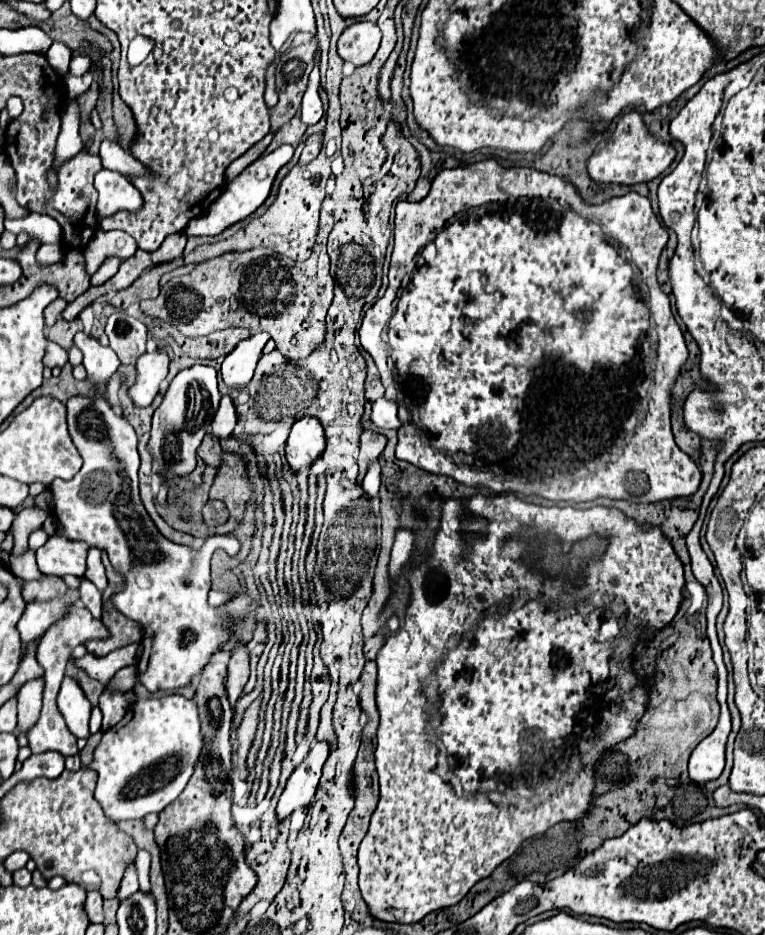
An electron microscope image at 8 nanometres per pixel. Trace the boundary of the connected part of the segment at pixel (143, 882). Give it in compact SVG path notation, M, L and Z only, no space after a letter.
M138 850L134 864L136 864L136 870L138 870L138 878L140 878L140 890L150 890L150 882L148 882L150 854L146 850Z

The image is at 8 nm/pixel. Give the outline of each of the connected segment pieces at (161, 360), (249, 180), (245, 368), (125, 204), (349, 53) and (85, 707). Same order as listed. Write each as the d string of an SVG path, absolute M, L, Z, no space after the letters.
M158 350L154 354L146 352L144 356L140 356L136 364L136 382L128 388L128 396L132 398L134 406L138 408L150 406L166 374L168 374L168 356L164 350Z
M284 144L280 148L276 148L274 152L266 154L266 156L260 156L256 162L252 162L238 178L234 178L232 182L228 182L224 186L220 196L210 204L207 212L201 216L192 219L184 232L188 237L197 237L197 236L216 236L224 231L229 226L240 222L242 218L248 218L252 212L256 212L264 200L268 198L270 194L270 188L272 188L272 182L278 174L278 170L288 164L294 156L294 148Z
M260 332L250 336L246 342L240 342L222 362L222 376L226 380L228 388L238 388L244 390L254 374L256 362L262 354L264 344L268 342L268 334Z
M100 170L96 174L94 186L98 190L98 206L96 206L96 220L100 222L106 216L116 214L118 210L140 210L144 206L144 198L140 190L122 174L114 170Z
M356 22L348 26L338 40L338 54L354 66L368 64L380 46L380 28L372 22Z
M64 678L60 694L58 694L58 708L66 720L66 726L76 738L90 738L90 712L92 704L86 698L82 686L76 678Z

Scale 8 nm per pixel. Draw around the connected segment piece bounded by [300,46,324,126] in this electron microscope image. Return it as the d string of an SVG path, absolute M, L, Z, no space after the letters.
M316 46L316 52L314 52L314 68L310 72L310 78L308 78L308 88L304 92L301 101L301 121L304 121L306 126L315 125L320 118L322 118L322 102L320 102L320 96L318 96L318 90L320 90L320 46Z

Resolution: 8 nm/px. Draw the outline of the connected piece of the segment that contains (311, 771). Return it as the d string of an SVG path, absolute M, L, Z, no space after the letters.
M316 742L314 748L304 758L304 762L292 772L276 806L278 820L286 820L288 816L292 816L292 812L306 810L310 806L328 752L330 752L328 742Z

